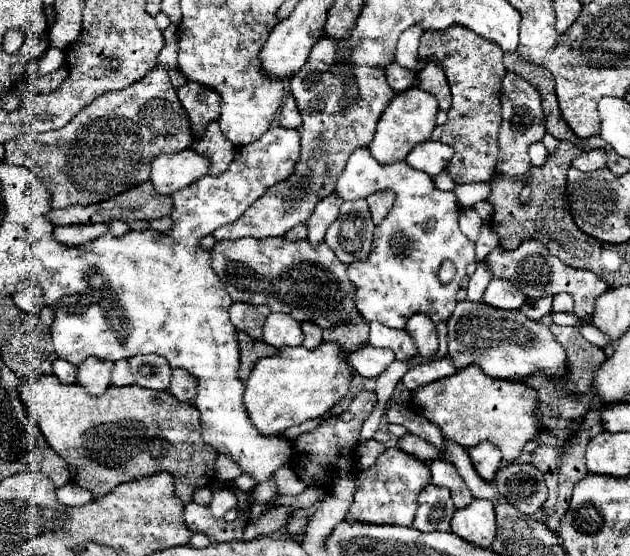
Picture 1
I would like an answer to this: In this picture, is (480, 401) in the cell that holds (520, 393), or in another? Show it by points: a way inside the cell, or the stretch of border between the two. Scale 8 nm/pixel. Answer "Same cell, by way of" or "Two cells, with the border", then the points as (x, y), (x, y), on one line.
Same cell, by way of (500, 400)

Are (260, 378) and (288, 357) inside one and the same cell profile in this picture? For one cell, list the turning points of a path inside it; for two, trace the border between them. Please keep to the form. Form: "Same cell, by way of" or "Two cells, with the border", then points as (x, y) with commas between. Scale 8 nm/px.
Same cell, by way of (272, 364)

